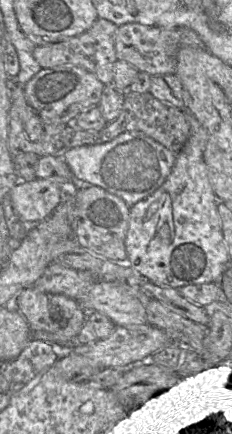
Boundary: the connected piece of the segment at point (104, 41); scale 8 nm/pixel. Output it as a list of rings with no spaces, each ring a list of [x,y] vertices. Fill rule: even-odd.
[[[98,18],[85,32],[47,45],[36,45],[34,58],[42,68],[53,68],[60,65],[74,65],[92,74],[104,85],[112,84],[114,81],[114,66],[118,61],[115,52],[115,36],[118,26],[113,22]]]

